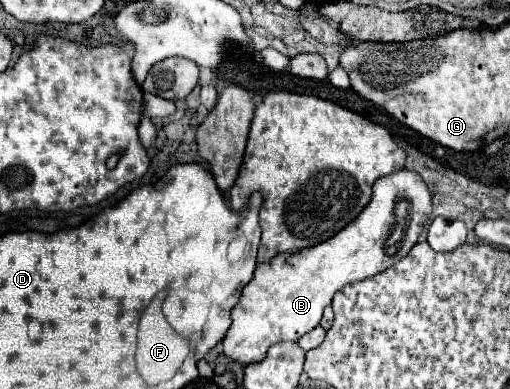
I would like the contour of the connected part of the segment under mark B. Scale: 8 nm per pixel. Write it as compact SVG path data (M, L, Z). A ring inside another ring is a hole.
M403 169L375 181L373 199L367 205L367 209L363 209L363 213L359 213L359 217L355 217L355 221L351 221L351 225L343 229L343 233L337 233L335 237L331 237L331 241L325 241L323 245L301 249L295 253L281 253L267 263L259 263L255 269L253 281L243 289L243 297L231 313L233 323L223 339L225 357L231 361L237 361L239 365L251 365L251 363L263 361L263 357L267 355L267 349L273 343L299 341L299 337L303 337L305 333L309 333L311 329L319 325L323 317L323 309L331 305L331 299L339 289L351 283L363 281L371 275L377 275L393 267L399 259L403 259L409 253L409 249L417 243L421 231L427 227L431 209L433 209L431 193L425 181L417 173ZM401 199L403 199L403 217L397 211Z

